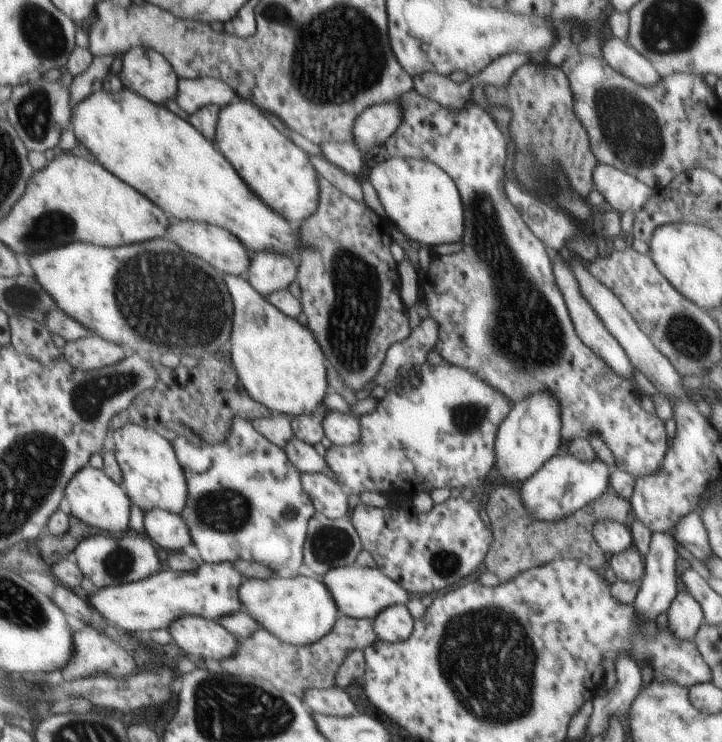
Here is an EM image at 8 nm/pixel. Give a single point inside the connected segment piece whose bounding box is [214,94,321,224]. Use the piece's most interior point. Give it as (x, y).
(277, 172)

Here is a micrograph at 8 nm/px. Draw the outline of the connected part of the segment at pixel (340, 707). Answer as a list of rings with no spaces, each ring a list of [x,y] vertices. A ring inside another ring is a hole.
[[[313,687],[305,691],[303,703],[309,710],[334,717],[348,717],[357,715],[353,702],[340,687],[316,689]]]

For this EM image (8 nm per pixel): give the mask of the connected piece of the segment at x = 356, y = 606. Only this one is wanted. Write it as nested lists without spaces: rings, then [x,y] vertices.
[[[351,565],[335,567],[327,570],[325,574],[319,578],[329,594],[331,594],[336,607],[339,609],[340,615],[351,617],[352,619],[372,620],[377,613],[388,607],[390,604],[406,604],[410,594],[391,580],[389,576],[382,573],[376,567],[367,568],[359,565],[352,567]]]

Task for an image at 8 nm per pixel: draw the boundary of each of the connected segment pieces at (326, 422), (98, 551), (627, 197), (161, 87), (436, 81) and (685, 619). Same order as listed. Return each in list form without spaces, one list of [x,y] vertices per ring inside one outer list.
[[[329,411],[321,421],[324,436],[332,445],[348,445],[360,438],[358,419],[353,415]]]
[[[139,532],[124,533],[121,538],[106,533],[87,537],[78,544],[72,557],[97,589],[138,581],[139,578],[155,575],[159,570],[159,558],[155,548]]]
[[[599,163],[593,170],[592,188],[604,198],[606,207],[619,215],[627,211],[635,214],[655,194],[654,188],[631,174]]]
[[[133,47],[131,50],[124,52],[122,56],[121,73],[117,77],[120,79],[123,87],[130,88],[139,96],[146,98],[150,103],[165,105],[165,100],[173,98],[176,86],[175,72],[171,70],[169,61],[155,50],[145,47]]]
[[[434,72],[412,77],[411,83],[421,96],[444,105],[445,108],[458,109],[470,100],[471,80],[454,83],[449,77]]]
[[[686,590],[676,592],[667,611],[667,628],[678,638],[693,641],[703,624],[700,603]]]

